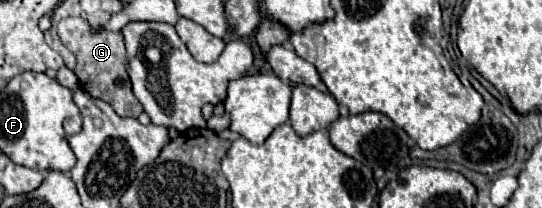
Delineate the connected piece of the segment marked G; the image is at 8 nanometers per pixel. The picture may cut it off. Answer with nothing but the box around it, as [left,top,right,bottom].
[57,18,143,118]

